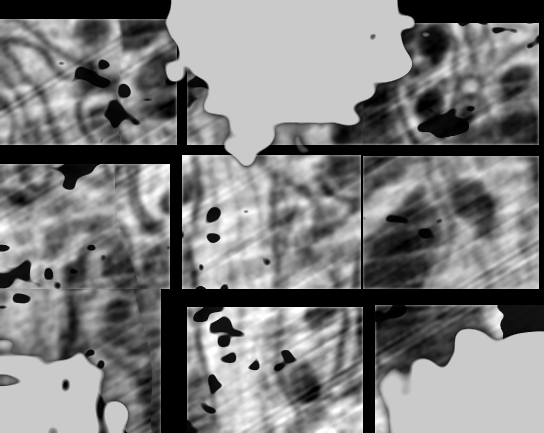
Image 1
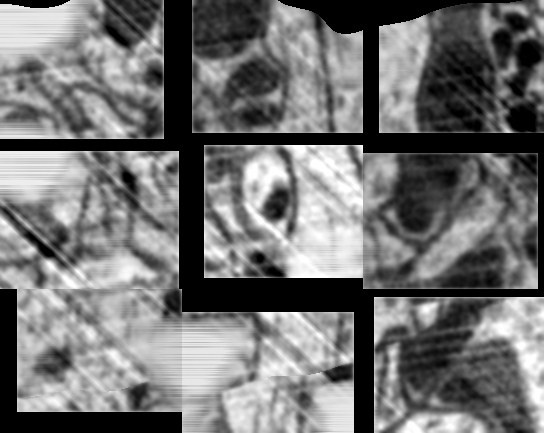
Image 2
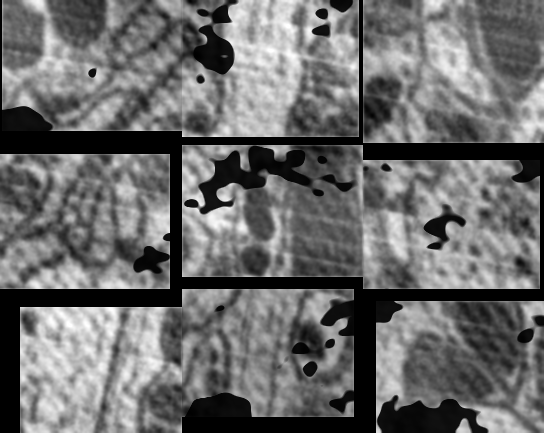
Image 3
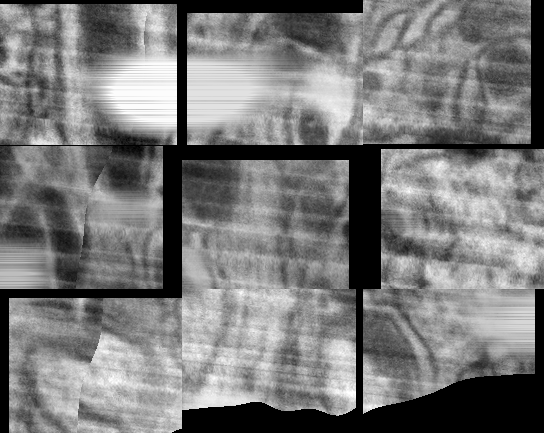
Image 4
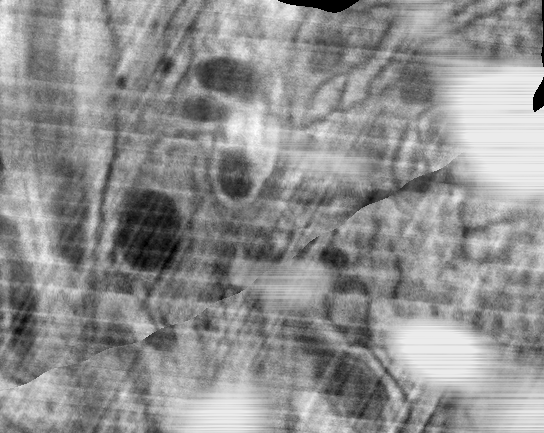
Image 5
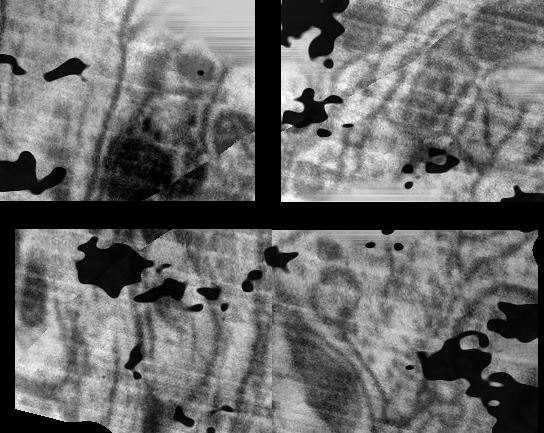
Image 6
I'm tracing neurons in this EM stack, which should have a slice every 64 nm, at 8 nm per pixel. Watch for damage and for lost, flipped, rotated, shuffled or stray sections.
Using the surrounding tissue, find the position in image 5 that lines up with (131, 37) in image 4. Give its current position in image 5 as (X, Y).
(68, 64)

